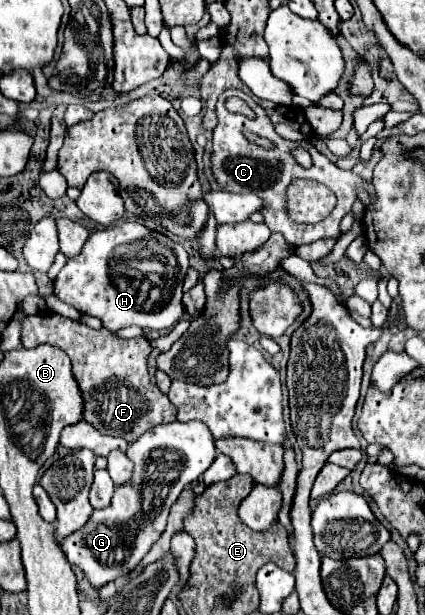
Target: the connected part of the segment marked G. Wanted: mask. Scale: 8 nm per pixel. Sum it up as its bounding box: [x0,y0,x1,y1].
[59,421,215,587]

